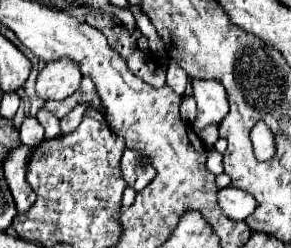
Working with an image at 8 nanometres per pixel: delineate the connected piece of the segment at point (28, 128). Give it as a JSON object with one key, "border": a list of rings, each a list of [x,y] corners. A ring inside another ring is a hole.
{"border":[[[26,115],[24,123],[20,127],[20,141],[24,145],[36,145],[44,141],[44,127],[36,121],[36,117]]]}

